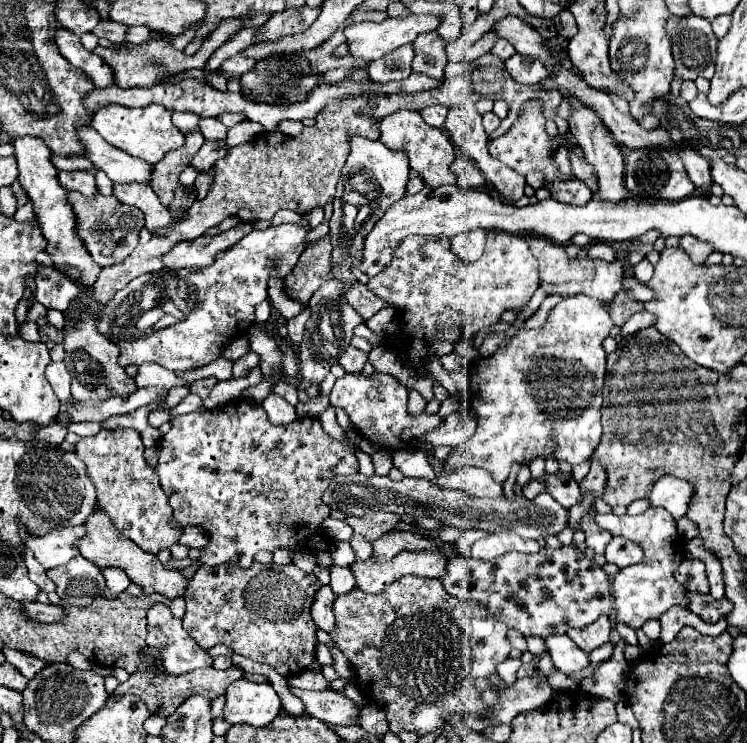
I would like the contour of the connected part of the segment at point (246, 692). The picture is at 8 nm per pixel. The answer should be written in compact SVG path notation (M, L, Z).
M238 679L226 691L224 719L230 723L266 727L278 717L280 709L280 697L270 683L252 683L248 679Z

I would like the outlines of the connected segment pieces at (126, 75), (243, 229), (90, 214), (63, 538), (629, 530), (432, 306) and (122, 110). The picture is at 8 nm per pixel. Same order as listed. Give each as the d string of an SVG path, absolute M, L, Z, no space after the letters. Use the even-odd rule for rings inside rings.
M224 21L224 25L218 25L218 29L212 31L212 35L208 35L208 39L204 39L204 45L192 57L184 57L184 51L176 51L172 47L172 43L168 43L166 39L160 39L160 37L152 37L144 45L138 45L138 47L120 47L120 49L96 47L92 53L96 53L98 57L104 57L104 61L110 65L110 69L114 73L114 85L118 85L122 89L150 87L150 85L158 83L162 77L170 77L170 75L176 75L186 69L202 69L206 65L206 61L210 59L210 55L222 43L226 43L226 39L232 33L236 33L242 25L244 25L244 21Z
M240 221L236 227L216 233L216 235L202 235L194 241L180 241L172 251L162 257L166 269L184 269L184 267L208 267L214 261L214 255L230 249L240 241L244 235L252 231L250 223Z
M70 191L70 203L78 219L76 231L92 257L116 257L116 263L120 263L138 245L138 231L144 227L144 215L140 209L132 209L114 197L84 197L78 191Z
M84 525L56 527L44 537L28 537L28 533L24 533L24 545L34 553L36 561L42 563L44 569L52 569L58 565L66 565L72 557L78 555L76 541L84 535Z
M650 507L642 515L622 515L622 517L614 513L606 515L598 513L596 523L608 529L612 535L620 535L624 539L638 543L644 551L644 561L634 567L622 569L612 583L618 623L624 623L632 629L640 629L648 619L658 619L674 605L688 609L690 599L686 597L686 589L674 579L674 571L682 563L682 543L678 543L680 535L676 531L676 521L672 521L672 515L666 513L666 509Z
M490 231L488 245L484 257L472 265L464 265L456 261L450 251L450 241L446 236L404 238L394 251L390 265L386 265L372 281L368 281L368 289L374 291L380 299L396 305L400 313L400 331L396 333L392 345L406 355L406 359L414 365L424 365L428 359L428 349L434 341L450 341L458 343L460 335L467 339L484 329L496 325L496 317L500 317L506 309L522 307L533 296L539 284L538 262L526 241L520 235L508 235L504 231Z
M122 105L102 107L94 113L92 127L116 149L140 157L152 165L156 165L164 157L164 153L184 145L182 131L172 123L172 111L162 105L146 105L138 109L128 109Z

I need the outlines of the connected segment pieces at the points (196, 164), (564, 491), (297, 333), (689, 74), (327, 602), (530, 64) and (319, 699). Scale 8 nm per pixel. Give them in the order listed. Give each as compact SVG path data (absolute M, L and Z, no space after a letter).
M206 141L200 151L192 157L190 165L196 169L196 171L210 171L210 167L220 159L224 157L228 151L226 151L226 145L224 143L218 143L218 141Z
M556 471L556 473L544 473L544 485L546 485L546 491L560 503L564 505L566 509L570 509L572 505L576 505L582 497L580 489L578 489L578 483L574 481L572 473L562 473L562 471Z
M304 309L302 315L298 315L298 317L294 317L294 319L288 321L286 327L288 327L288 333L290 333L290 341L292 341L294 345L300 345L300 343L302 343L306 321L308 321L308 309Z
M692 13L686 17L672 17L670 23L670 41L672 55L676 61L676 77L680 79L696 79L714 75L716 47L718 39L712 33L712 25L706 19L700 19Z
M324 585L320 589L320 593L316 593L316 601L312 605L312 619L326 633L332 633L336 627L336 619L334 619L334 611L332 611L334 601L336 601L336 595L332 593L332 589L328 585Z
M520 53L512 55L506 61L506 69L514 81L524 85L536 85L548 77L548 71L544 65L540 65L540 61L532 61L532 57L524 57Z
M292 689L296 697L304 701L308 715L334 725L358 725L360 705L350 701L338 691L304 691Z

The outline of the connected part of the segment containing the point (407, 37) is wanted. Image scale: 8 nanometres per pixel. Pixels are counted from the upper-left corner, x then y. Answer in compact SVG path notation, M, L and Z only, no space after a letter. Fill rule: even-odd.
M406 15L406 17L388 17L382 23L358 23L346 27L346 43L350 47L350 55L360 59L380 59L386 53L412 43L420 33L436 31L442 23L442 17L436 15Z

